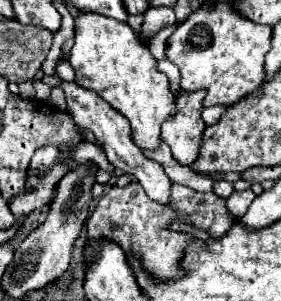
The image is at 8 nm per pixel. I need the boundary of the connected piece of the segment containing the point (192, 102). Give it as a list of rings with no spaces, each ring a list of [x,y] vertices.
[[[206,90],[176,95],[176,115],[162,125],[162,141],[172,149],[180,165],[192,165],[200,155],[202,133],[206,129],[200,113]]]

